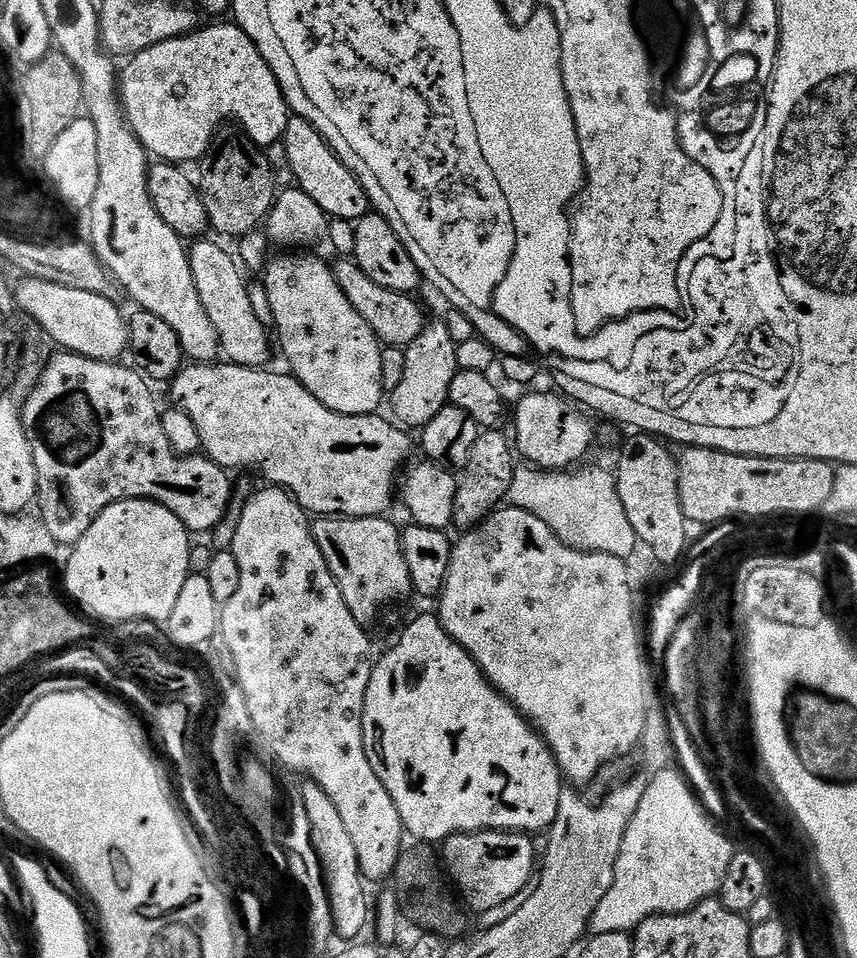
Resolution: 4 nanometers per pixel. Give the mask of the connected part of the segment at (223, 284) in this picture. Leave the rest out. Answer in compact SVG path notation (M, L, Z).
M201 238L191 245L190 259L198 298L202 298L202 306L206 306L206 314L210 322L214 322L214 330L218 330L220 351L238 366L264 368L272 356L272 348L274 352L274 344L268 341L269 329L258 322L258 314L254 314L254 306L250 306L249 281L244 280L245 273L237 257L208 239Z

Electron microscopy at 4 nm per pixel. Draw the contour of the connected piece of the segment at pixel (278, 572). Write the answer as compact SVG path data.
M264 486L261 492L254 493L245 504L242 504L238 530L234 530L234 542L230 550L234 558L238 558L238 570L242 570L242 582L234 598L230 598L230 602L222 606L218 632L225 636L233 652L234 666L237 667L236 680L244 691L252 727L257 733L260 731L265 746L276 755L276 760L282 767L304 776L300 778L307 778L311 783L322 786L322 790L330 794L334 806L338 806L338 814L342 814L342 823L345 824L346 830L350 830L350 838L354 838L354 847L358 850L360 869L364 871L365 881L384 880L387 876L389 879L395 873L396 863L399 862L400 853L405 847L406 833L402 818L398 814L398 806L394 806L394 798L390 798L386 786L378 782L378 774L374 774L374 766L370 766L370 758L366 758L366 746L362 738L362 706L366 702L366 690L370 686L374 667L372 640L364 633L367 632L365 625L359 624L354 614L350 614L350 606L346 606L346 598L342 598L342 590L338 590L338 582L334 574L330 574L330 566L326 566L326 558L322 558L322 550L312 533L309 513L283 488Z

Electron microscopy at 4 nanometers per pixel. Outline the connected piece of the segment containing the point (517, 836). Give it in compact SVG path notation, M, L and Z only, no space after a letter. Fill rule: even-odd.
M489 830L457 832L456 835L443 841L443 867L452 875L451 883L458 889L463 903L473 913L474 911L492 912L495 908L500 908L503 904L510 903L516 895L519 897L533 883L534 873L538 868L538 852L536 856L536 848L532 845L532 840L531 835L523 832Z

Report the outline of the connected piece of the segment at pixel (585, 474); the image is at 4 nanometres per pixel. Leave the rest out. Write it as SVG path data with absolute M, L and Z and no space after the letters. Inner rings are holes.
M535 466L517 467L507 494L507 503L521 508L534 518L542 518L566 546L579 552L601 552L628 558L638 548L634 527L626 518L619 497L616 477L600 468L577 467L575 470L545 470Z

